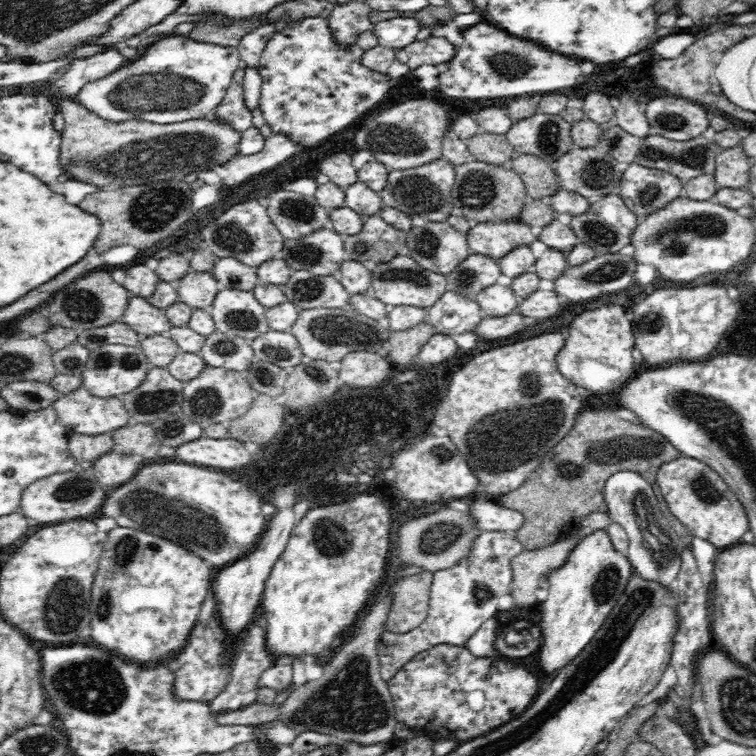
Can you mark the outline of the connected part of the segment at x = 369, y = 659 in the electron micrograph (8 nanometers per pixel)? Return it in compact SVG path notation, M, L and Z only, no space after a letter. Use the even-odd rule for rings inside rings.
M390 586L379 588L377 602L364 616L364 621L356 634L342 646L338 644L336 654L328 664L321 666L317 680L308 680L296 686L294 691L281 704L260 704L258 702L235 711L214 715L219 725L266 725L279 720L296 734L319 732L339 743L373 745L391 742L396 738L396 715L388 683L382 678L377 646L381 639L384 620L390 608Z

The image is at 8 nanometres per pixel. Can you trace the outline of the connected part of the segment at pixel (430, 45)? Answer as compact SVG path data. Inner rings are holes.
M431 36L426 40L412 42L404 48L397 49L395 58L397 62L414 70L422 65L438 65L448 63L456 50L444 37Z

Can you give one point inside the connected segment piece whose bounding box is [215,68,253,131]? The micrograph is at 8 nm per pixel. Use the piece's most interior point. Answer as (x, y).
(233, 109)

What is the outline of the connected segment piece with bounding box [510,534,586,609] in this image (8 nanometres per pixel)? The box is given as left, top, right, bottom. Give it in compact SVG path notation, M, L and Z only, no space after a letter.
M586 534L573 539L565 538L541 549L524 549L511 560L510 568L514 576L510 593L515 600L515 608L529 608L538 603L534 595L534 590L538 588L538 578L562 566L568 560L570 550L584 536Z

